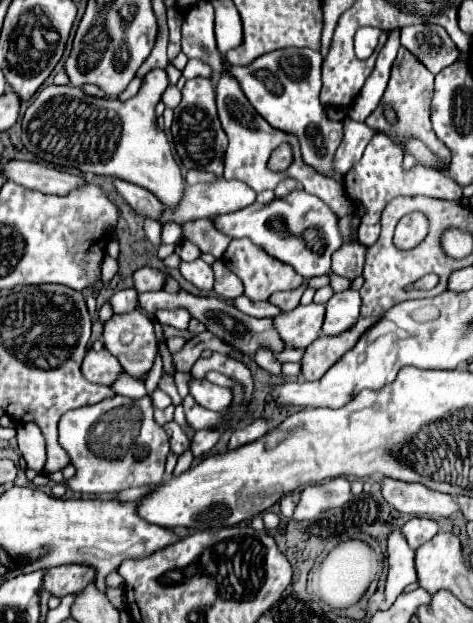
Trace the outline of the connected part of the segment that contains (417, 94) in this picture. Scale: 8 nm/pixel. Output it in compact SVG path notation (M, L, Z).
M400 48L398 50L398 58L392 66L392 76L390 76L390 82L388 82L388 88L384 92L384 98L382 98L382 104L390 104L396 114L398 114L398 124L396 126L390 126L380 110L380 106L368 116L366 124L374 130L374 132L380 132L380 134L388 134L394 144L398 146L404 146L404 142L408 138L418 138L420 142L424 142L438 158L440 166L436 166L436 170L446 170L446 166L450 164L450 152L448 148L436 138L432 126L430 126L430 100L432 100L432 88L434 88L434 74L428 72L428 68L424 64L420 64L420 60L416 60L416 56L408 54L406 48Z

